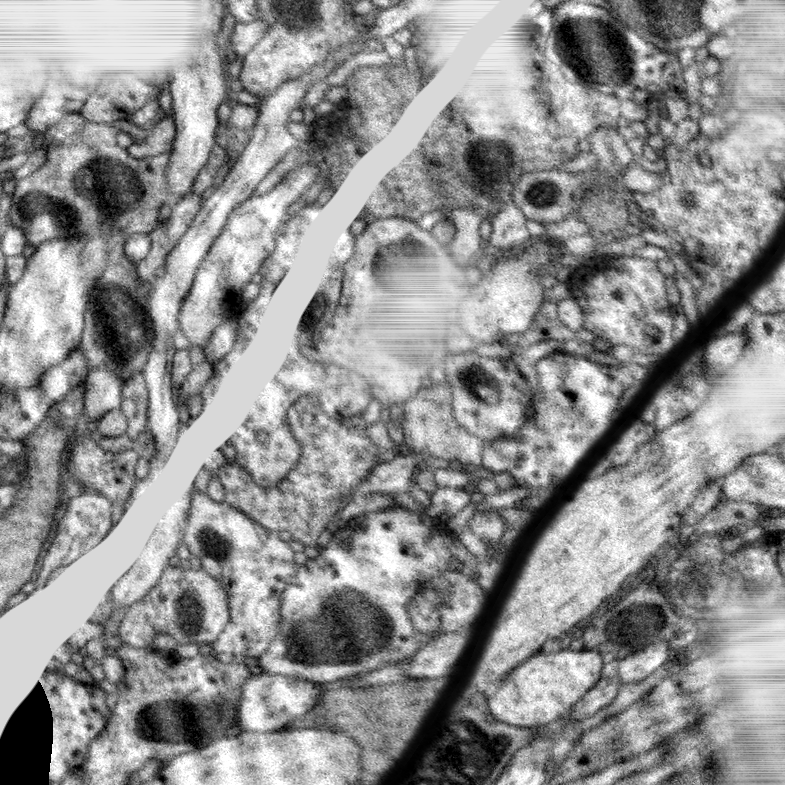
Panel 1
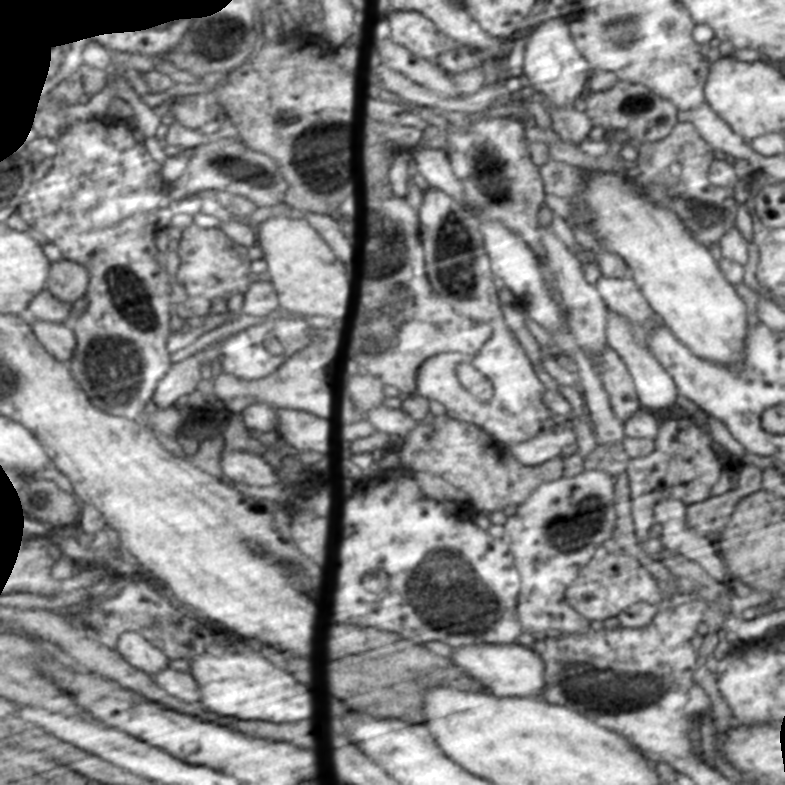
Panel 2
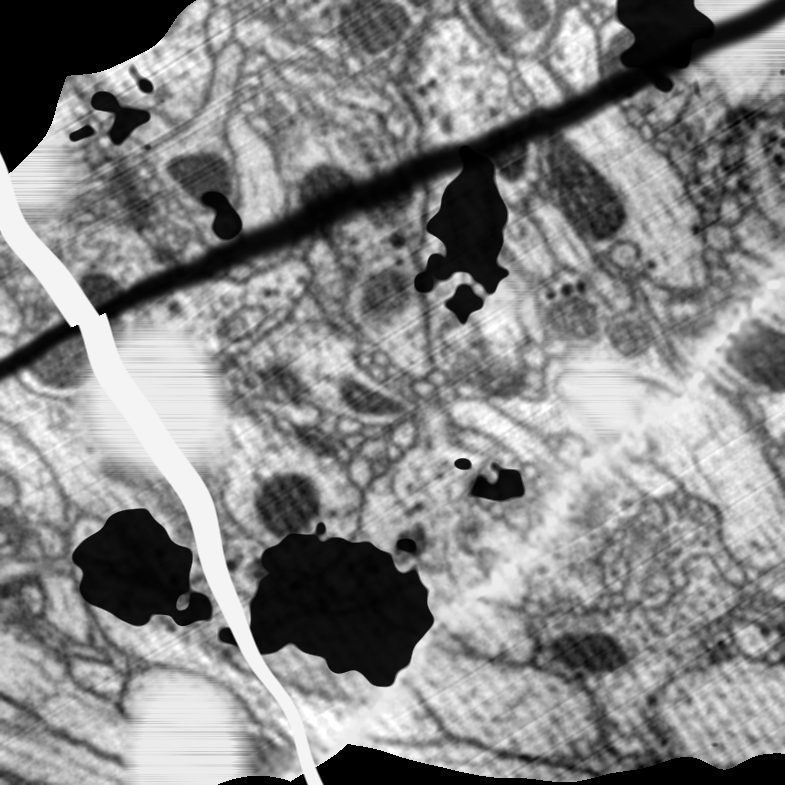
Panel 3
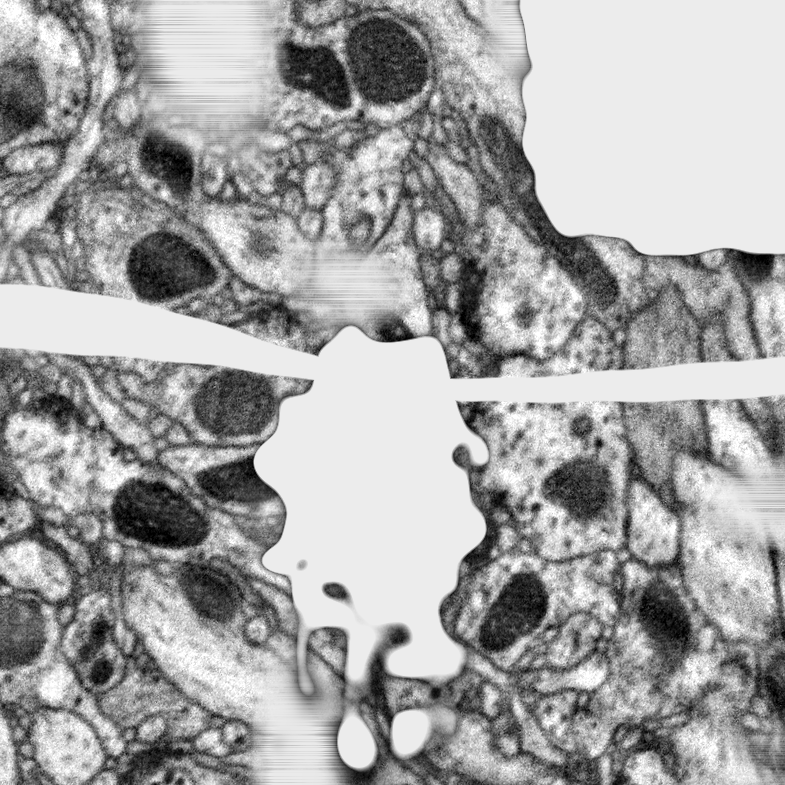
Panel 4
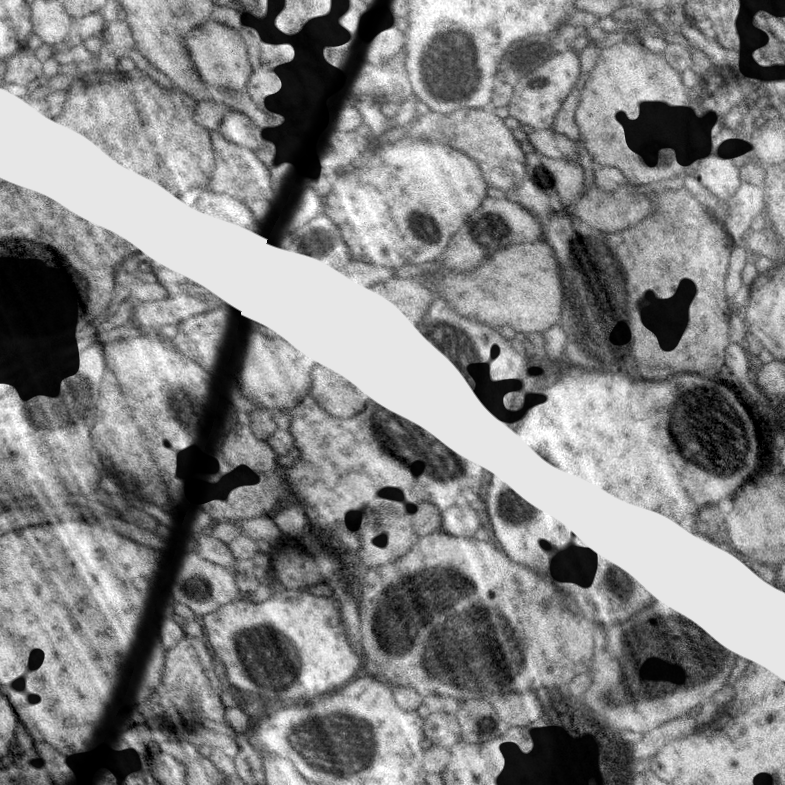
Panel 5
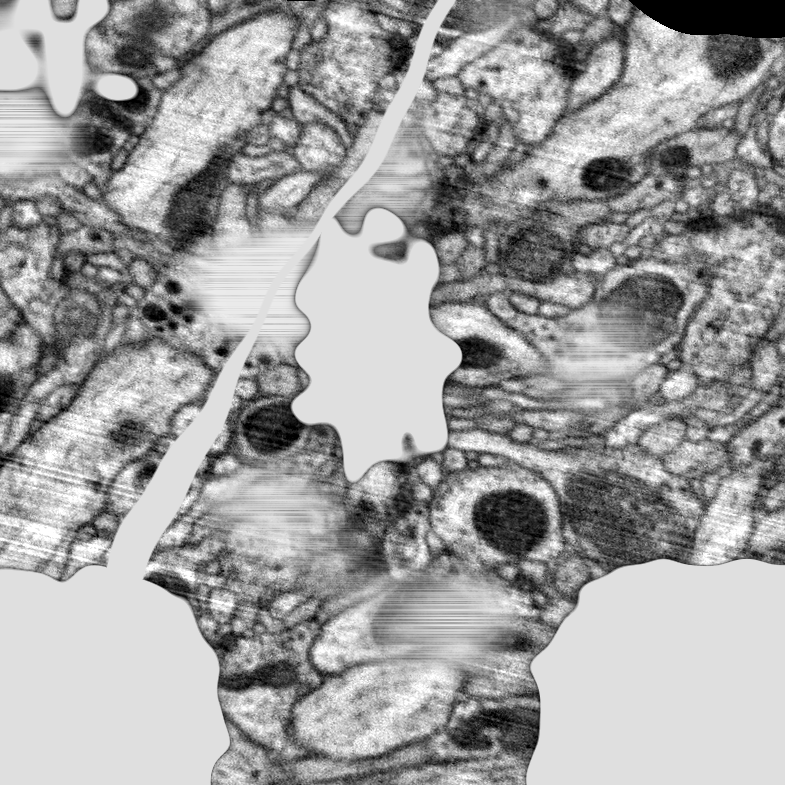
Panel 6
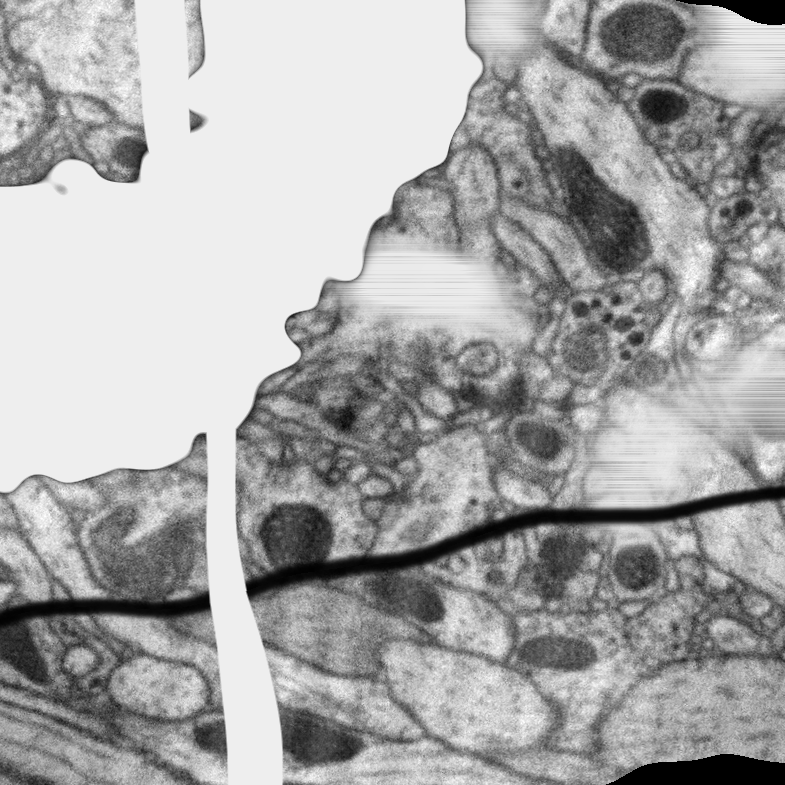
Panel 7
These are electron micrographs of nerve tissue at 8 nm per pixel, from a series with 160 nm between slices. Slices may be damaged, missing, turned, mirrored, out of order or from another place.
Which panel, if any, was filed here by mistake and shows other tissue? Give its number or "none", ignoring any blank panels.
5

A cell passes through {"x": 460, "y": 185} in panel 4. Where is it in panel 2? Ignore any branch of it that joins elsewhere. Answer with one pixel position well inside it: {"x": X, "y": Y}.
{"x": 249, "y": 469}

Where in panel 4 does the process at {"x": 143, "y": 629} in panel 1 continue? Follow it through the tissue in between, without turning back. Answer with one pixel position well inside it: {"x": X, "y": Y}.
{"x": 578, "y": 636}

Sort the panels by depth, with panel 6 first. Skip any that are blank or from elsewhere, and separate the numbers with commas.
6, 7, 3, 4, 2, 1

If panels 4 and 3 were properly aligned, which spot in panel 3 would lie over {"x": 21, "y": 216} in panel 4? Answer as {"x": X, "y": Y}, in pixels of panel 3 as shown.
{"x": 282, "y": 34}

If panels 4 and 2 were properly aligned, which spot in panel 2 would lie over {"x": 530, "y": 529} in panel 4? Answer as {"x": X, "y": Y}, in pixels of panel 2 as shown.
{"x": 483, "y": 539}

